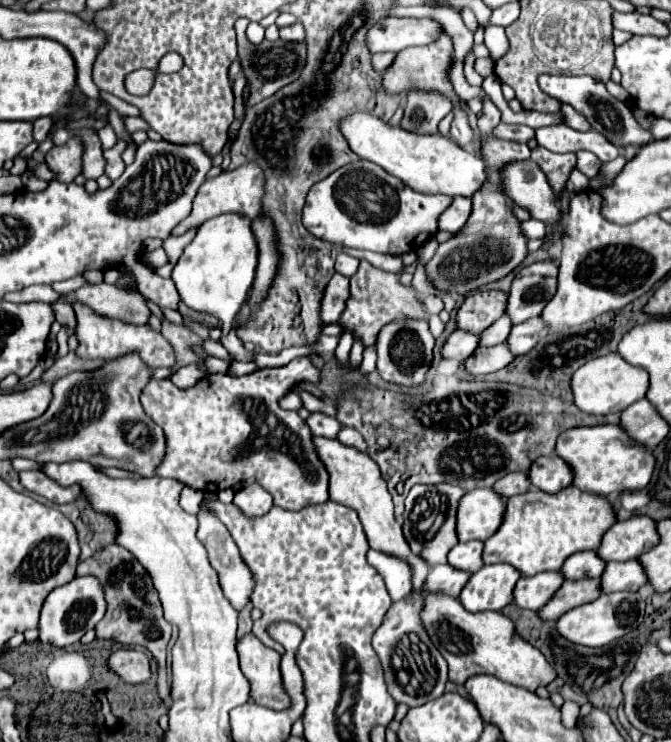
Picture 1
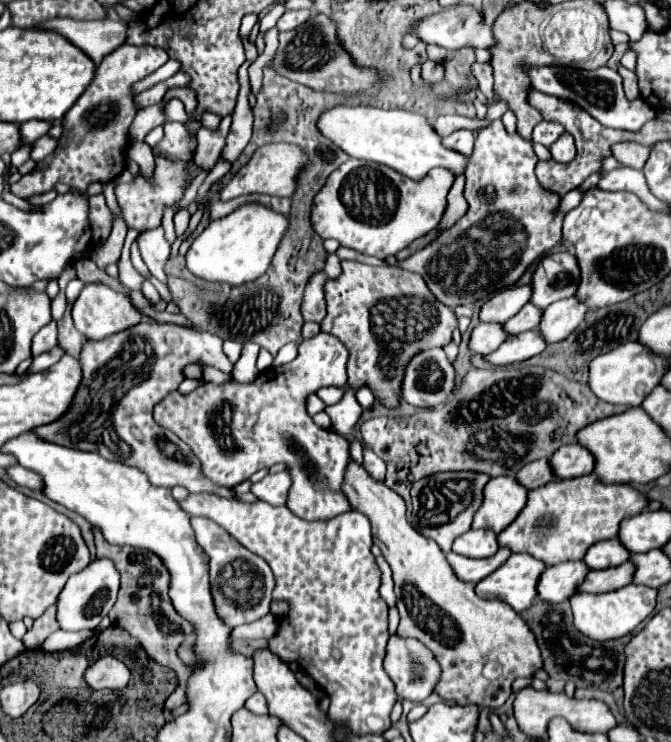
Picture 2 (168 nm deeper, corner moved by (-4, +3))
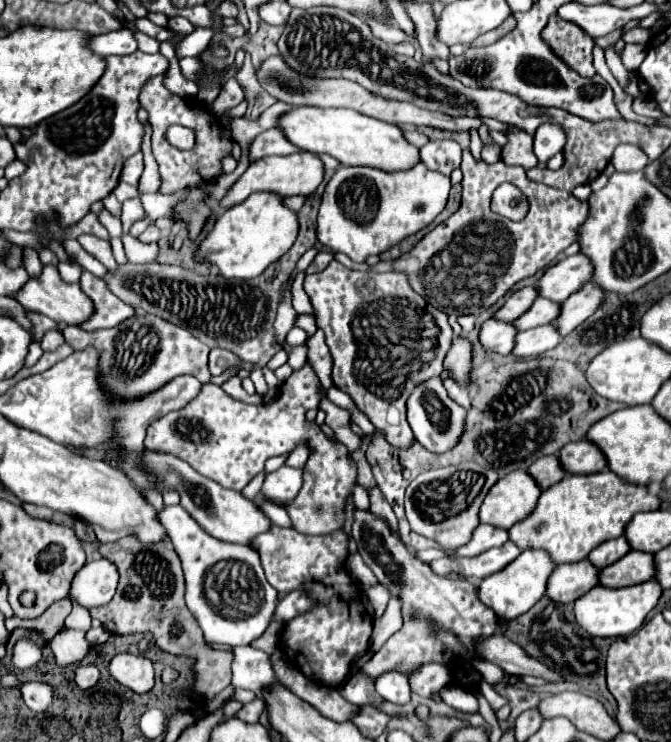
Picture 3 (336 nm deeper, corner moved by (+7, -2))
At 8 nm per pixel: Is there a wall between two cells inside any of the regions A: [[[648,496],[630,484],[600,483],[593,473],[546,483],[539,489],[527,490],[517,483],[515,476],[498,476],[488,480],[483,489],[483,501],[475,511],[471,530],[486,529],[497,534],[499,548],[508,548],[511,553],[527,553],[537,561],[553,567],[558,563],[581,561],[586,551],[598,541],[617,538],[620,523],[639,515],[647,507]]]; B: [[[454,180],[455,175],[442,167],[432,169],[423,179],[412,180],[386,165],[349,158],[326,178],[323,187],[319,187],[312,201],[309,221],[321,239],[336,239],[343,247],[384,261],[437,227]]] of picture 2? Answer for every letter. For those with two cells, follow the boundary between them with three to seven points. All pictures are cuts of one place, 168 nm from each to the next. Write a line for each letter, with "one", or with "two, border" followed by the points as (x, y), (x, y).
A: two, border (529, 490), (523, 507), (511, 523), (497, 534)
B: one

